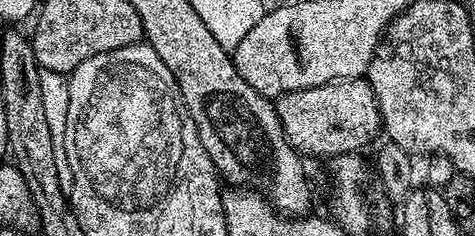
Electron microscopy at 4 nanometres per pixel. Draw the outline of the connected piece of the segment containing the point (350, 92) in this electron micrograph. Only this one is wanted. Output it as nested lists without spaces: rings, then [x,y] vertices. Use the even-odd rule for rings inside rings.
[[[364,78],[336,79],[330,84],[282,94],[274,105],[288,142],[304,156],[357,153],[382,126],[377,98]]]

